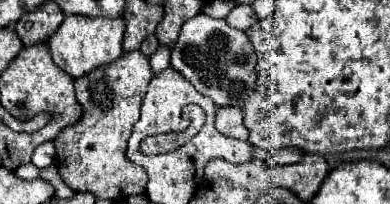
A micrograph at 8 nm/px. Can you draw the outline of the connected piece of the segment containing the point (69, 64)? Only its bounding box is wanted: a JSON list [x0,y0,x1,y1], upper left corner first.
[48,16,124,78]

